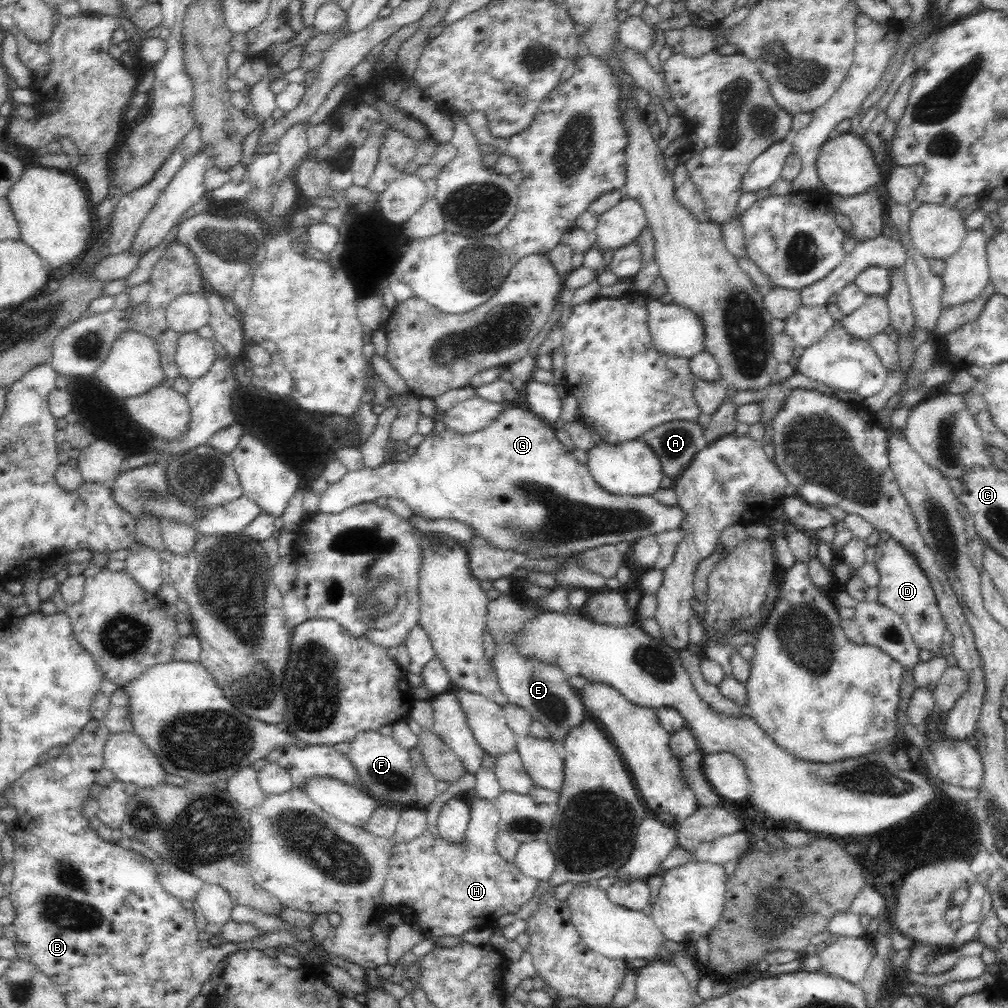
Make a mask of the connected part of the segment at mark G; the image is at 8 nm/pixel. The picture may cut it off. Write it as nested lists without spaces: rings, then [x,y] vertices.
[[[519,406],[500,414],[498,420],[488,428],[480,432],[476,430],[468,436],[447,429],[436,436],[431,433],[417,447],[415,455],[406,461],[386,462],[378,468],[365,466],[362,470],[347,471],[342,480],[329,483],[328,488],[319,495],[317,513],[340,514],[342,510],[356,504],[373,502],[380,496],[400,498],[412,508],[414,515],[430,521],[456,518],[489,544],[534,559],[568,556],[604,544],[632,544],[645,537],[675,530],[682,522],[677,504],[660,504],[652,495],[620,496],[602,490],[593,481],[587,466],[576,461],[572,452],[564,450],[562,443],[554,436],[552,424]]]

